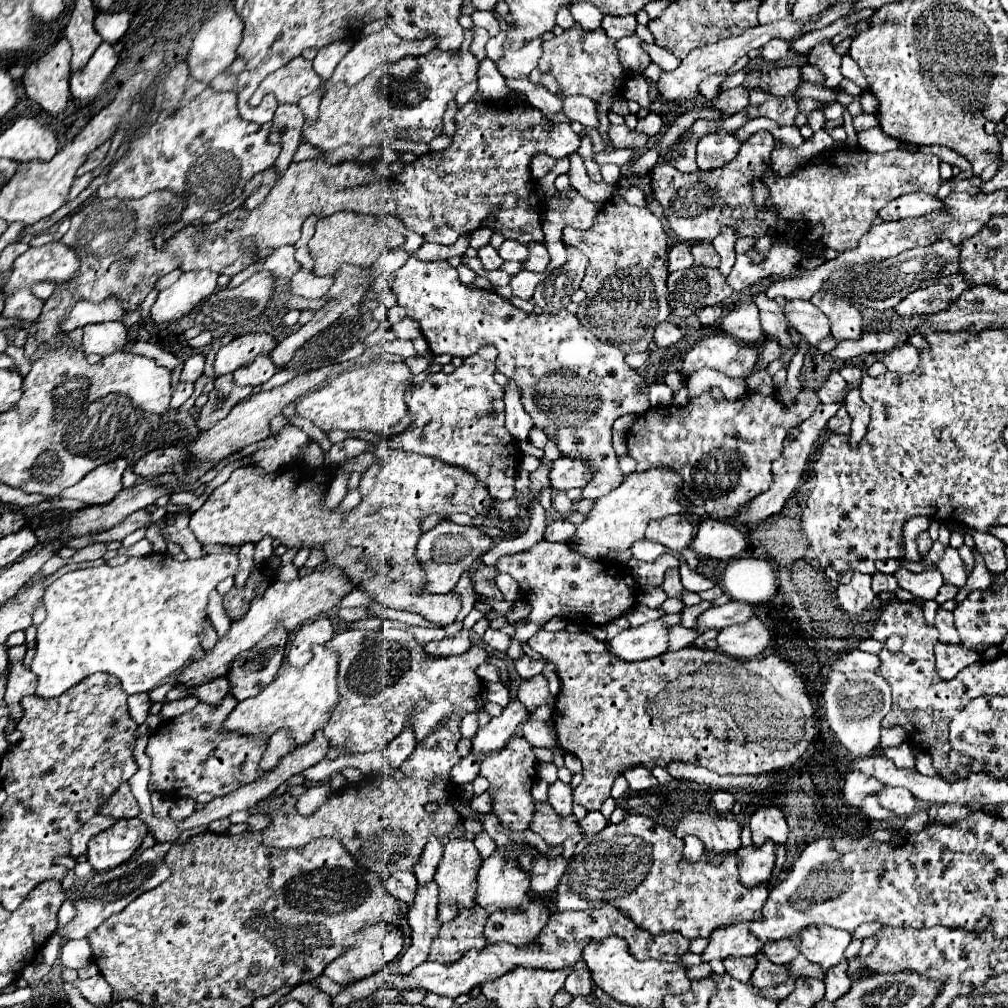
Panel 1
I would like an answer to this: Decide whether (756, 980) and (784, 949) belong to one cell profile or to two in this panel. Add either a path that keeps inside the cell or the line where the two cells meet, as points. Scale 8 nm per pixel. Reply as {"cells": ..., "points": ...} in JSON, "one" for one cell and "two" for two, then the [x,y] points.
{"cells":"two","points":[[762,951],[763,954],[765,954],[765,956],[769,958],[771,962],[775,962],[775,964],[778,965],[788,965]]}

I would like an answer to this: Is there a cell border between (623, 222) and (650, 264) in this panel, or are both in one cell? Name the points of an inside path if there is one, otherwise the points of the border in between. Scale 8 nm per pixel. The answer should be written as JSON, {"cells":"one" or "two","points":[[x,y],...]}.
{"cells":"one","points":[[636,244]]}

